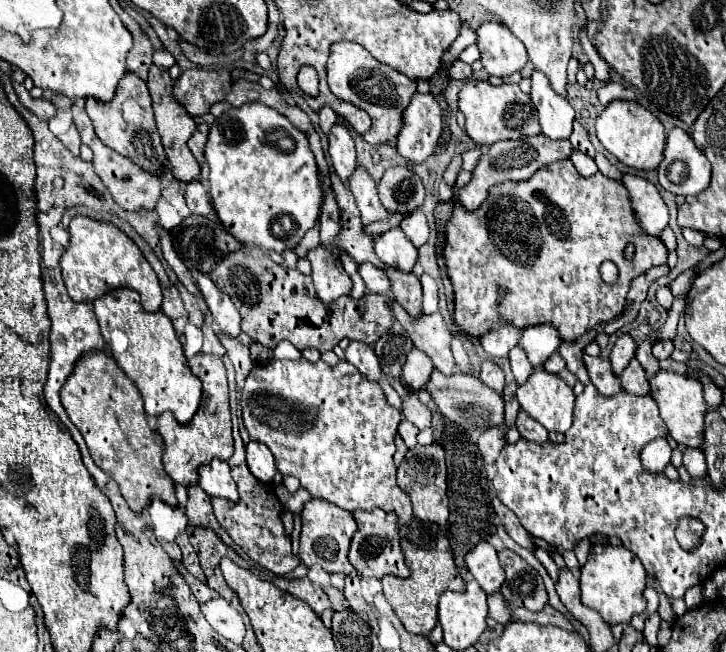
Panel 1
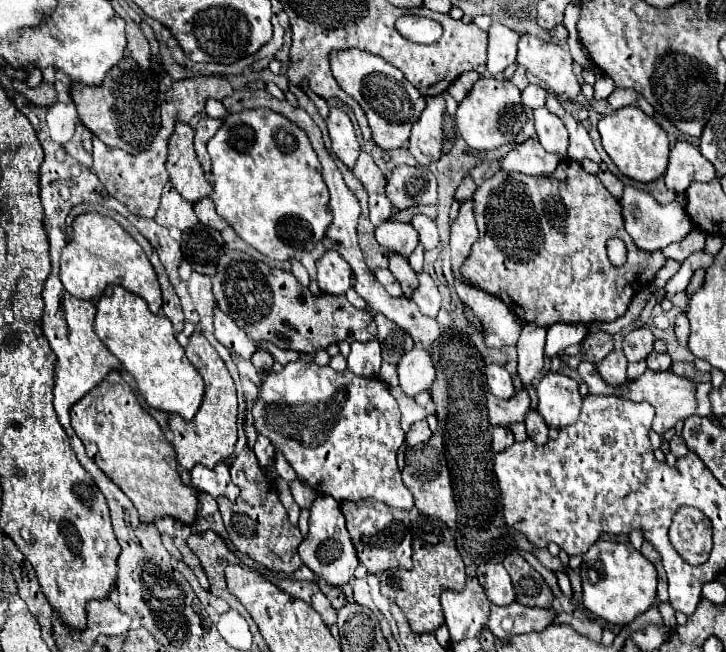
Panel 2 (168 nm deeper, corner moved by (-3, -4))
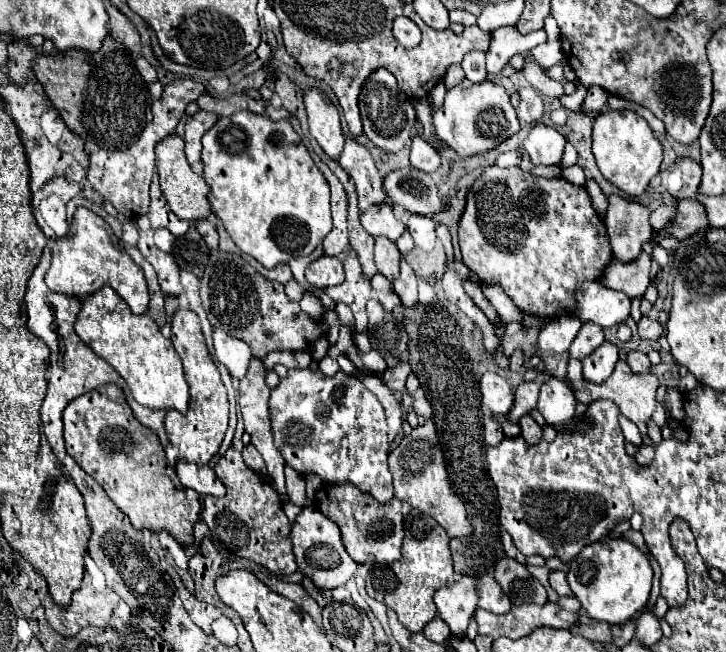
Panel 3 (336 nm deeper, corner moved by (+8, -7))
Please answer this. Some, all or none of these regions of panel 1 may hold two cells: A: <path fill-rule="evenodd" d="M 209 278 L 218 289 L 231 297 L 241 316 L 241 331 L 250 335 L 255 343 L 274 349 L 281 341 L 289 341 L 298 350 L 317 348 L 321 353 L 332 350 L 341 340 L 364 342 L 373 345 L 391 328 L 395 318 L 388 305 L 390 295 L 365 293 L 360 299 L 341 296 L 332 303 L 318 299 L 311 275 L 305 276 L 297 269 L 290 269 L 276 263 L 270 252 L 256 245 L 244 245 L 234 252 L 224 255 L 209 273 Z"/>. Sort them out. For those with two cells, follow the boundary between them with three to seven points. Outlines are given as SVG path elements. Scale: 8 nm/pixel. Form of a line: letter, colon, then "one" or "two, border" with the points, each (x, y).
A: one

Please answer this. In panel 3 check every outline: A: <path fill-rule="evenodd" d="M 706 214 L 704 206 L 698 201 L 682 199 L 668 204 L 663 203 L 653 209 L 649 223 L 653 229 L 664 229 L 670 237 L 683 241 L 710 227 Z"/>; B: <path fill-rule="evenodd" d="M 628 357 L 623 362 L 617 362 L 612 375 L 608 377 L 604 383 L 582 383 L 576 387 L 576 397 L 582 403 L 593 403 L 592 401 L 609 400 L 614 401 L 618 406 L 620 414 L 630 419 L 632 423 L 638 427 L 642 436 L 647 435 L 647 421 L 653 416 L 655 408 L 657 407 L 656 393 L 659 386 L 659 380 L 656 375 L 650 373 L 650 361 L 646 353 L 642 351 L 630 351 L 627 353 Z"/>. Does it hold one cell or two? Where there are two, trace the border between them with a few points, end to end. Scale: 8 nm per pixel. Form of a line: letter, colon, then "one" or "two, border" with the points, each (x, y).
A: two, border (677, 201), (675, 213), (663, 228)
B: two, border (625, 361), (634, 372), (648, 372)

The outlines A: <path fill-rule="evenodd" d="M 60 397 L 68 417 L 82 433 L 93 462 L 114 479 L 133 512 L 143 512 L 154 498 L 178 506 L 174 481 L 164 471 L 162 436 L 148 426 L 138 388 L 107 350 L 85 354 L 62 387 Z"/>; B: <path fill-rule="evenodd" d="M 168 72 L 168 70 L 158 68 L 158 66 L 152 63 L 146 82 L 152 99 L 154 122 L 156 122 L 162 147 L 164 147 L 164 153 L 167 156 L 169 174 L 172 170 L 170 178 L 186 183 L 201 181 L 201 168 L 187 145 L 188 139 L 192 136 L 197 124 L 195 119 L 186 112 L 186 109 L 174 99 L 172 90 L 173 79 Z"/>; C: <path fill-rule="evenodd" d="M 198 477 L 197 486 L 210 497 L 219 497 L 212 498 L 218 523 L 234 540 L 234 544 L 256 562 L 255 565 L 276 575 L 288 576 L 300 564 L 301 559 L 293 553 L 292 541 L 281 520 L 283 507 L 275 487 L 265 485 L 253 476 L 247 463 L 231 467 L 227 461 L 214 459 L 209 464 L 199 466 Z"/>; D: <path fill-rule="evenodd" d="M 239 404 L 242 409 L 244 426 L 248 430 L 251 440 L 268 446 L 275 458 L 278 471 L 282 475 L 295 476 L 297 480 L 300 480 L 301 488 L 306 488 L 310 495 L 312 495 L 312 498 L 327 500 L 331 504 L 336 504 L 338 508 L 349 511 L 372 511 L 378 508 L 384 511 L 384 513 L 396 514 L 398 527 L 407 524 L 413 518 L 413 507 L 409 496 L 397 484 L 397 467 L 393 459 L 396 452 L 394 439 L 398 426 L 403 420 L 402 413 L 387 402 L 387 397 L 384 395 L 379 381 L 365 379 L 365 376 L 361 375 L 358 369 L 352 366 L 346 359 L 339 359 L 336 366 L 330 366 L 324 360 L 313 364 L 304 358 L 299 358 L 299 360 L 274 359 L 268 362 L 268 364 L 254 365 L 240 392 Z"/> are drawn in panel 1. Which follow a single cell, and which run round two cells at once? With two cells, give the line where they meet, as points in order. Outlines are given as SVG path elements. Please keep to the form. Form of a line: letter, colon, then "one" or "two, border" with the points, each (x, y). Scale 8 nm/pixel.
A: one
B: one
C: two, border (231, 467), (230, 475), (235, 482), (238, 498), (235, 501), (219, 498)
D: one

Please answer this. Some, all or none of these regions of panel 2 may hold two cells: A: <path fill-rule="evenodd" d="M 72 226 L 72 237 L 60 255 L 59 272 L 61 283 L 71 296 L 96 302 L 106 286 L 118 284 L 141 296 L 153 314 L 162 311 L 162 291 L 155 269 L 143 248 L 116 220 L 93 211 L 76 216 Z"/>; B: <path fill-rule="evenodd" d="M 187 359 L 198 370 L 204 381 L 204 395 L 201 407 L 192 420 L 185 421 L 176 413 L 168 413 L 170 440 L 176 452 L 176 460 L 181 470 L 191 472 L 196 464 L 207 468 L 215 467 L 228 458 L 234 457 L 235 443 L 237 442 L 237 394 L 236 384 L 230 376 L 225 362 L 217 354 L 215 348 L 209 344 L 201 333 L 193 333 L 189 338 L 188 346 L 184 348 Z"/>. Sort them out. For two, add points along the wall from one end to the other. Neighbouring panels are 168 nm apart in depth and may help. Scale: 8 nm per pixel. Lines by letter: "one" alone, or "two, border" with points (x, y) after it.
A: one
B: one

